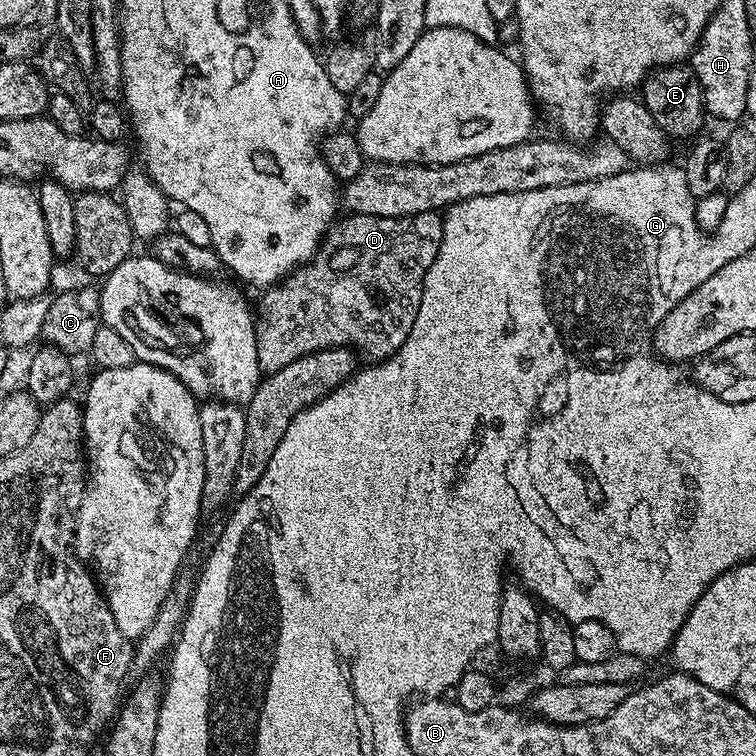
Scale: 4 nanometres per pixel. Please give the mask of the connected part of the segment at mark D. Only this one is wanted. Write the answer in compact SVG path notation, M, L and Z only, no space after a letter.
M423 212L413 216L399 216L398 218L382 218L381 216L357 216L345 215L337 219L324 235L324 241L320 248L312 255L312 259L306 264L301 264L290 275L285 276L279 284L271 285L263 289L260 300L260 314L258 310L258 323L256 325L256 345L258 346L258 362L265 373L282 370L282 366L290 366L298 358L306 354L321 352L327 348L351 348L361 357L365 356L368 362L383 362L389 360L394 353L406 342L410 334L410 326L414 326L414 318L418 318L418 306L422 302L422 286L430 266L440 249L442 242L442 230L444 229L445 217L440 212Z

